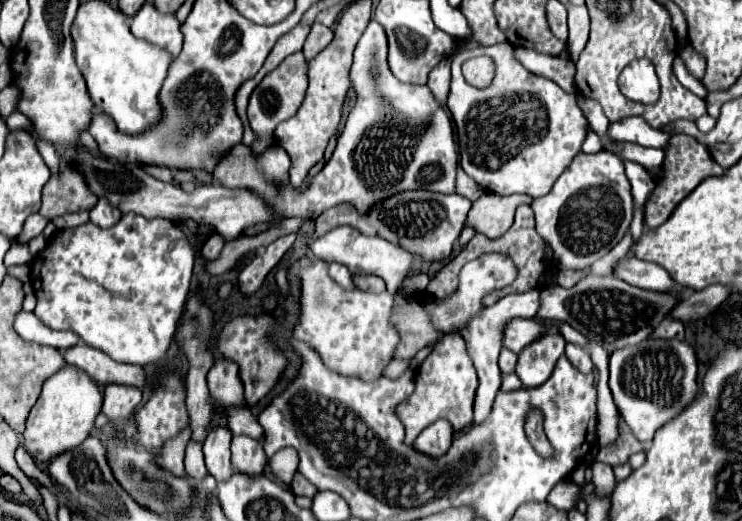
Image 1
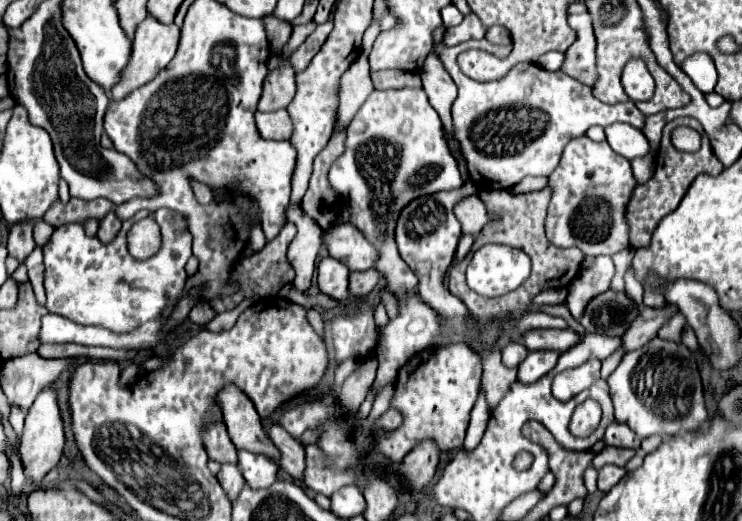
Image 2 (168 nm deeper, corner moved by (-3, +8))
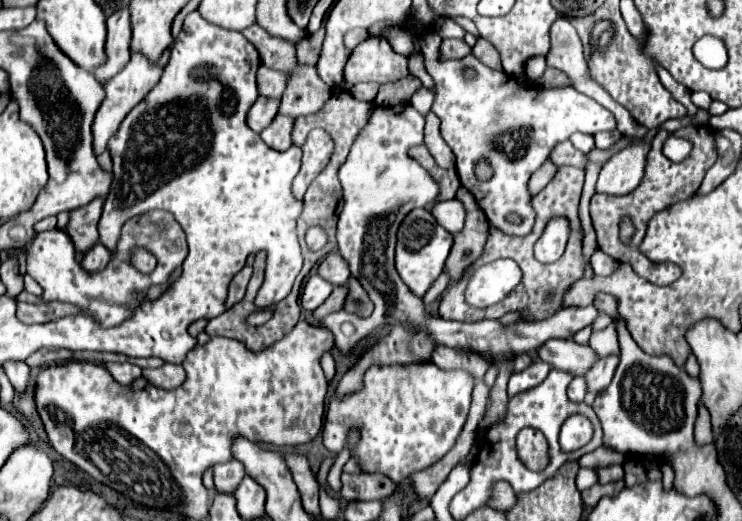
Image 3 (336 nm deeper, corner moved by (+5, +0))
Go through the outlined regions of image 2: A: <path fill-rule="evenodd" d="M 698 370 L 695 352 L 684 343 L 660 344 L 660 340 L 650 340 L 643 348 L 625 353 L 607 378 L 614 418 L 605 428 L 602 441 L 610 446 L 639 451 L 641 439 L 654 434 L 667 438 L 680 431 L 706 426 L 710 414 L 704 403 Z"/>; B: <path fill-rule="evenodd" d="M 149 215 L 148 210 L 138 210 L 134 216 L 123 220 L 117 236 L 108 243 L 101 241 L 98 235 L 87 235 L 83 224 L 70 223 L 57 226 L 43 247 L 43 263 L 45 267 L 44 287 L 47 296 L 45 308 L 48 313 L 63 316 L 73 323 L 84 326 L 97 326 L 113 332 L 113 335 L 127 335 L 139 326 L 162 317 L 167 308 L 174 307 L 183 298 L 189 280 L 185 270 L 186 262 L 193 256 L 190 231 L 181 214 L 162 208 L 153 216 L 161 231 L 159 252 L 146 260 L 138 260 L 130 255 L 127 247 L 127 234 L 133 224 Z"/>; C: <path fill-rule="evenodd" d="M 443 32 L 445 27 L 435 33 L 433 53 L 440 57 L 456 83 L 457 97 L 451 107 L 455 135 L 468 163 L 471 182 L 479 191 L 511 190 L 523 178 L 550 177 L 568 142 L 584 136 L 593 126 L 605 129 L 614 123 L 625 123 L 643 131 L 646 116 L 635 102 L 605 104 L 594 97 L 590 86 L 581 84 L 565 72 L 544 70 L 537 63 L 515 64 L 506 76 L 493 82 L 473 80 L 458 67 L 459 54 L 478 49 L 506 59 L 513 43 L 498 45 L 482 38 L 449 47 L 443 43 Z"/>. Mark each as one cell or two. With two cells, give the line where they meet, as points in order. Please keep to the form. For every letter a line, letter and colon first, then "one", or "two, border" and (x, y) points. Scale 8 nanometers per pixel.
A: two, border (614, 418), (625, 423), (640, 439)
B: one
C: one

